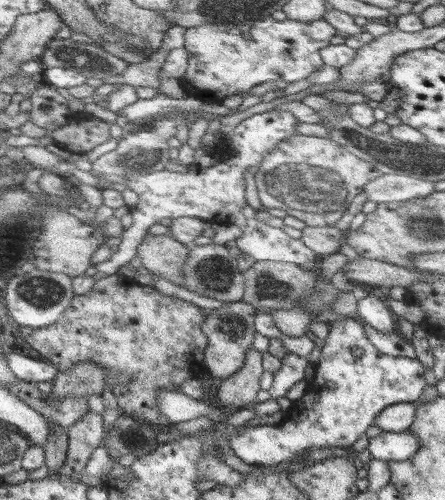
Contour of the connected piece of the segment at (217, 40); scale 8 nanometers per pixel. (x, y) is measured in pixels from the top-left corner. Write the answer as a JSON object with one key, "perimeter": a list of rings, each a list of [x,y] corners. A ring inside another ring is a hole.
{"perimeter":[[[270,18],[250,22],[238,28],[233,24],[204,24],[194,26],[185,30],[184,49],[188,51],[188,68],[181,83],[190,96],[208,102],[222,102],[224,99],[248,93],[255,85],[269,83],[271,81],[284,80],[288,83],[308,79],[310,74],[315,73],[325,66],[323,60],[319,58],[318,52],[322,48],[331,45],[330,40],[335,36],[336,30],[325,21],[297,22],[287,19],[277,21]]]}

